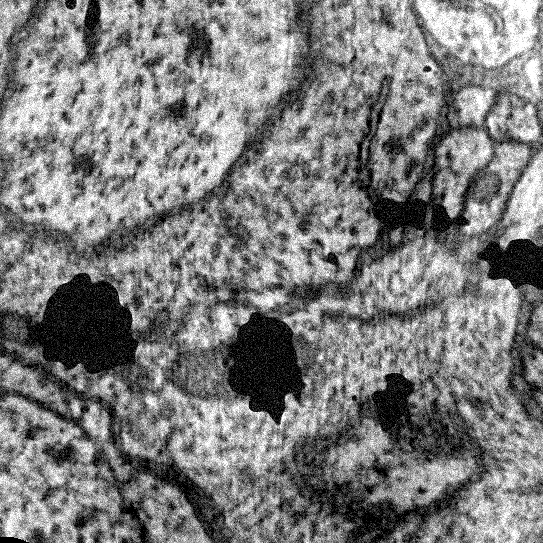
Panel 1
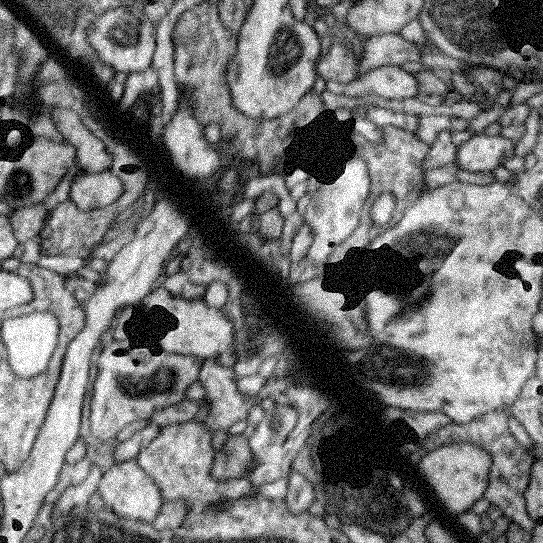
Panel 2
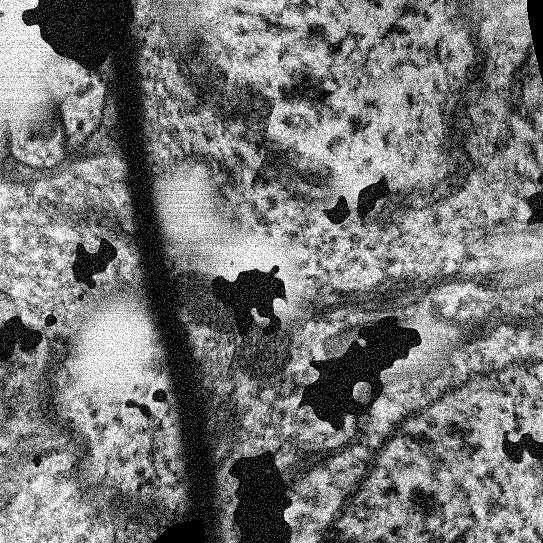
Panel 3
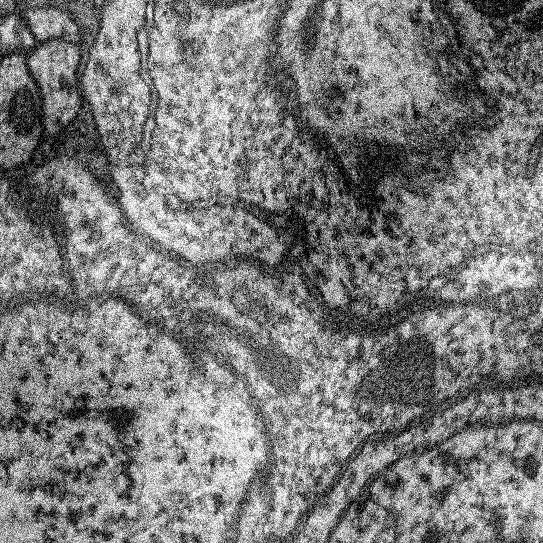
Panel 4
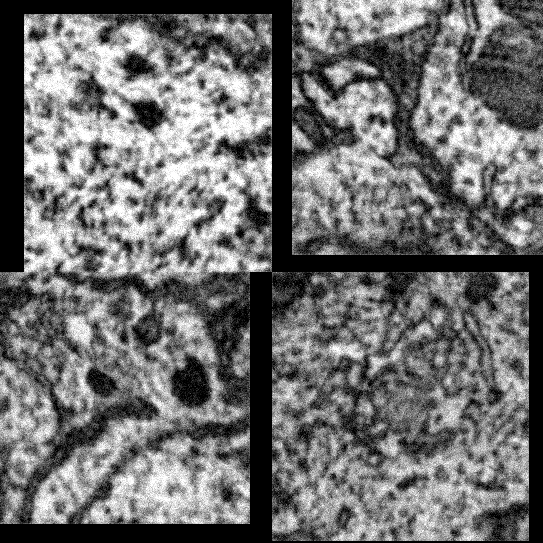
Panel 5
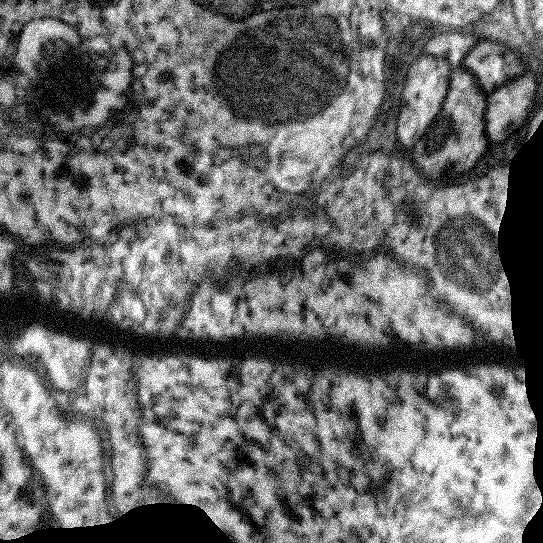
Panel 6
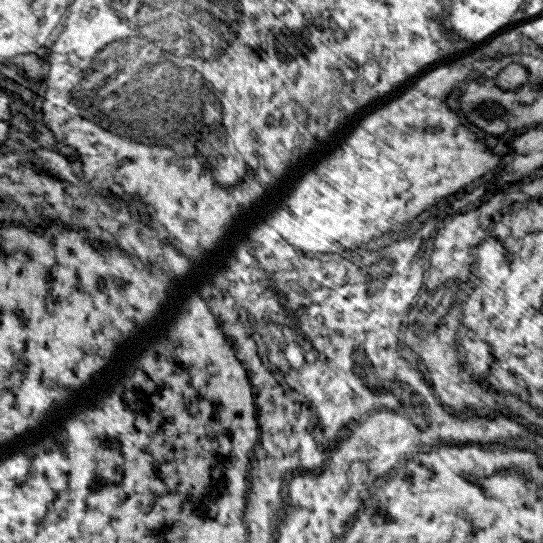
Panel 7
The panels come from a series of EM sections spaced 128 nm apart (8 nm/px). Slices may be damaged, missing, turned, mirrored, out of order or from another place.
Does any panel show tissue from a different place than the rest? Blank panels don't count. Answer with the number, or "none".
2

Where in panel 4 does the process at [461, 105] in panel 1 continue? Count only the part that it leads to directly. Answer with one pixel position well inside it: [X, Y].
[45, 23]

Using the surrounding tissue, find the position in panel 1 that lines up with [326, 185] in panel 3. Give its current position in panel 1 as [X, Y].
[137, 194]

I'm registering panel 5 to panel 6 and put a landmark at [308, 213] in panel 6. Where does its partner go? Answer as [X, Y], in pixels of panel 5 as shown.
[478, 223]

